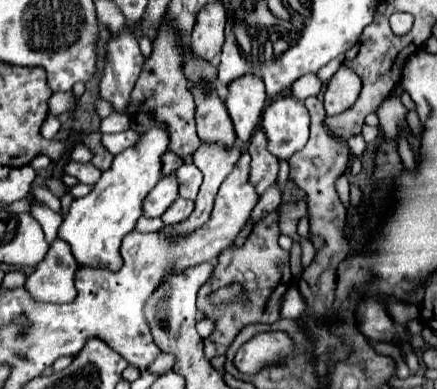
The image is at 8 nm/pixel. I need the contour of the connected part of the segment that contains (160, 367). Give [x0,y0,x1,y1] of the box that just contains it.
[155,353,175,373]

